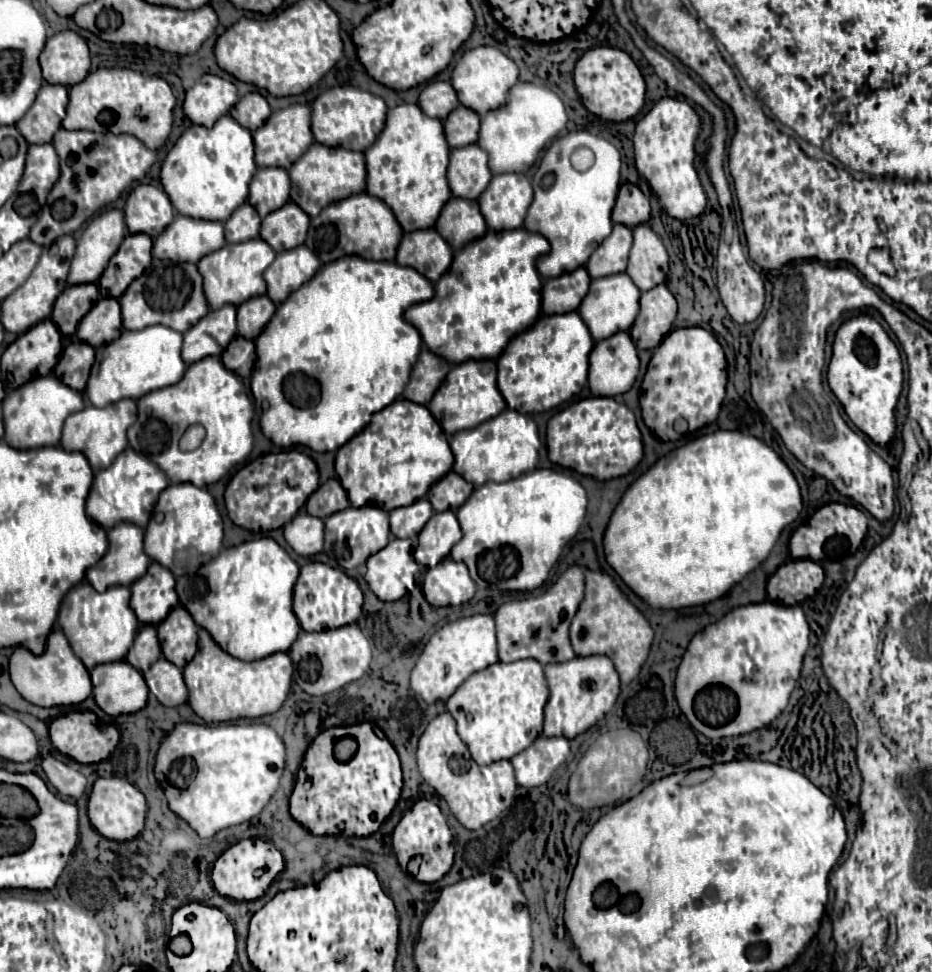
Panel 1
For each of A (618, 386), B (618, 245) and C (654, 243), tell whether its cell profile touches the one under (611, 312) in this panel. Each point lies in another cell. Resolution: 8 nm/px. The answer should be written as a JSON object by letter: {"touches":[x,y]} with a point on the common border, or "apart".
{"A":{"touches":[611,335]},"B":{"touches":[608,274]},"C":{"touches":[633,282]}}

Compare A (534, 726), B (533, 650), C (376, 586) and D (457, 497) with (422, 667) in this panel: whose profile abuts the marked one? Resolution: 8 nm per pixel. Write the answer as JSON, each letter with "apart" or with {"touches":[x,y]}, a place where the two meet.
{"A":{"touches":[468,677]},"B":{"touches":[495,636]},"C":"apart","D":"apart"}

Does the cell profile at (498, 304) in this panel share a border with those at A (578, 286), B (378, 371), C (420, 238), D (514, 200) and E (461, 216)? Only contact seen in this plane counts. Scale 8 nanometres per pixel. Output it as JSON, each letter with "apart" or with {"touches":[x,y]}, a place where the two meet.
{"A":{"touches":[541,297]},"B":{"touches":[412,323]},"C":{"touches":[446,271]},"D":{"touches":[505,230]},"E":{"touches":[471,241]}}

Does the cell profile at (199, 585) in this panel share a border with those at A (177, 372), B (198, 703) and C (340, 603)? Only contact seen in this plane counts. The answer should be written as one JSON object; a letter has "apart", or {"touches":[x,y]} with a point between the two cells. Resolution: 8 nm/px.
{"A":"apart","B":{"touches":[235,656]},"C":{"touches":[292,599]}}

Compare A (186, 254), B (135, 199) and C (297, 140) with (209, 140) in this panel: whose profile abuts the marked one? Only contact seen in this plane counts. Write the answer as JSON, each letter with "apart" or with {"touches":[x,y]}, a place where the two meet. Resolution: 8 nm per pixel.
{"A":{"touches":[198,218]},"B":{"touches":[168,198]},"C":{"touches":[253,150]}}

